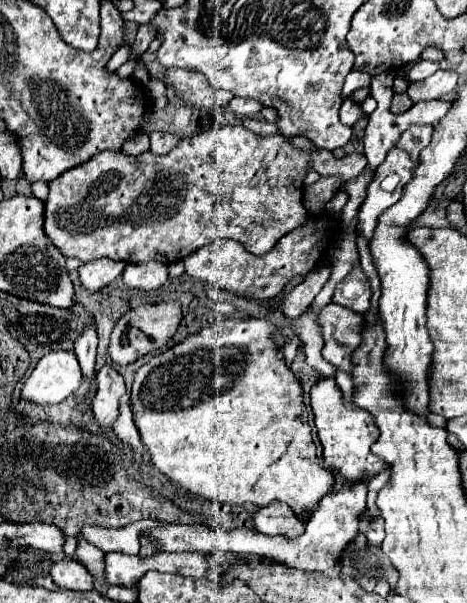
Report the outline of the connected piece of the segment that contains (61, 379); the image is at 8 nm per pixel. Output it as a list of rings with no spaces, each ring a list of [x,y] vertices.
[[[73,351],[47,353],[21,389],[21,397],[35,405],[53,405],[67,399],[81,385],[81,369]]]

